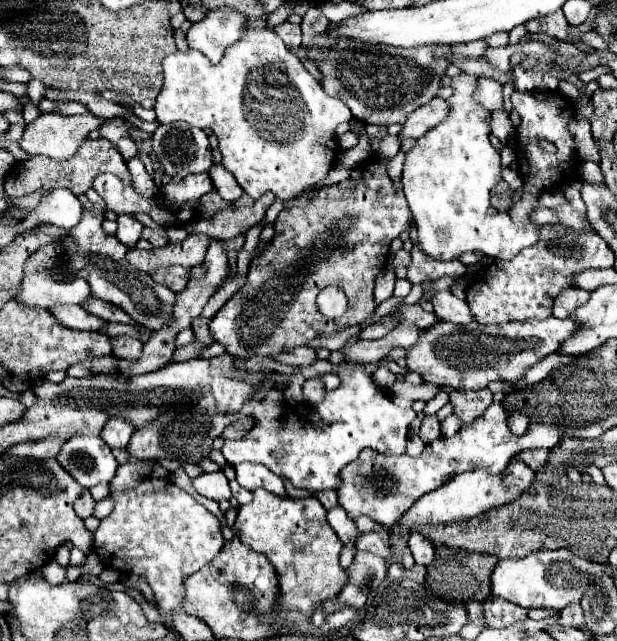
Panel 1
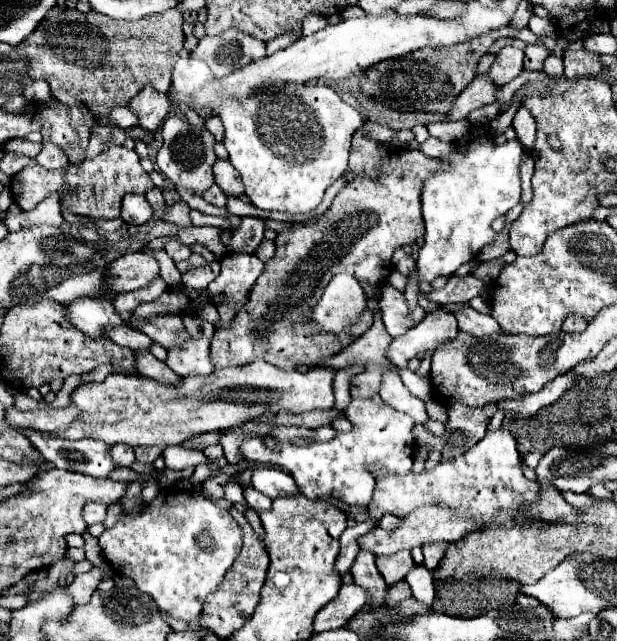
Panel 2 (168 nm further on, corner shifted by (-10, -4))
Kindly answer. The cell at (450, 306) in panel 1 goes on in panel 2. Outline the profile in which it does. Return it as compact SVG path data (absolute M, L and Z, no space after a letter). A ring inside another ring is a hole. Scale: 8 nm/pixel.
M462 308L460 312L456 312L458 318L458 328L462 332L468 332L472 336L492 336L492 334L502 334L498 322L492 316L484 316L480 312L476 312L474 308Z

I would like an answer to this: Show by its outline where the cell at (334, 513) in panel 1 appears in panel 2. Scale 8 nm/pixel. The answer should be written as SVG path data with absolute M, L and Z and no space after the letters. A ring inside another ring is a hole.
M360 552L356 556L356 562L352 566L352 578L354 582L366 590L370 604L384 604L384 596L386 596L386 582L380 576L376 564L374 564L374 556L370 552Z

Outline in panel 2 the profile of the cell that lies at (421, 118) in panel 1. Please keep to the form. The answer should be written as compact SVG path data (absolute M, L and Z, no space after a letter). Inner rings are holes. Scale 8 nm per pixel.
M478 74L474 78L474 82L464 90L464 94L460 94L456 98L452 110L448 112L448 120L464 120L464 118L468 118L468 114L472 110L492 104L496 100L498 90L500 90L500 86L496 82L492 82L492 78L488 78L488 74Z

